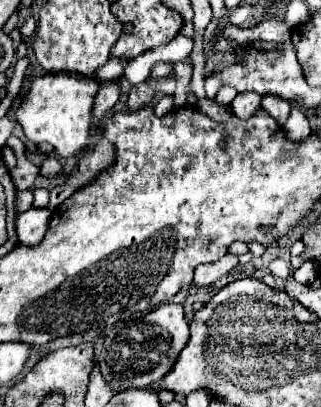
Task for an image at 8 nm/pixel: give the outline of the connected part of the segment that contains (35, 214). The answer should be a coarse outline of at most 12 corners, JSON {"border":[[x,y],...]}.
{"border":[[30,208],[16,216],[24,246],[40,244],[48,230],[48,208]]}

